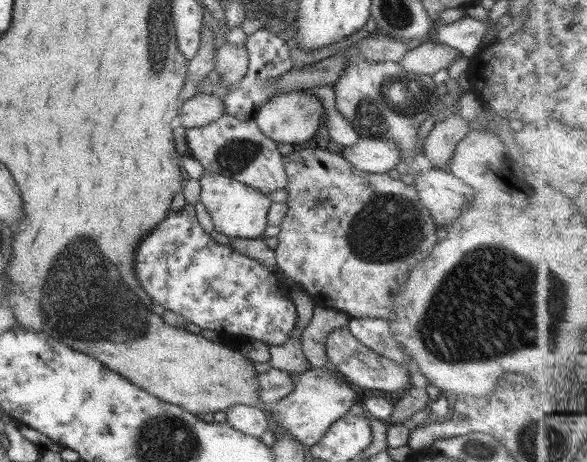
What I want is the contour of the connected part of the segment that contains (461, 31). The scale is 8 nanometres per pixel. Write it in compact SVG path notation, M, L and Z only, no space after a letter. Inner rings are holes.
M468 16L448 24L434 25L436 41L445 44L467 59L482 47L487 19L478 21Z

